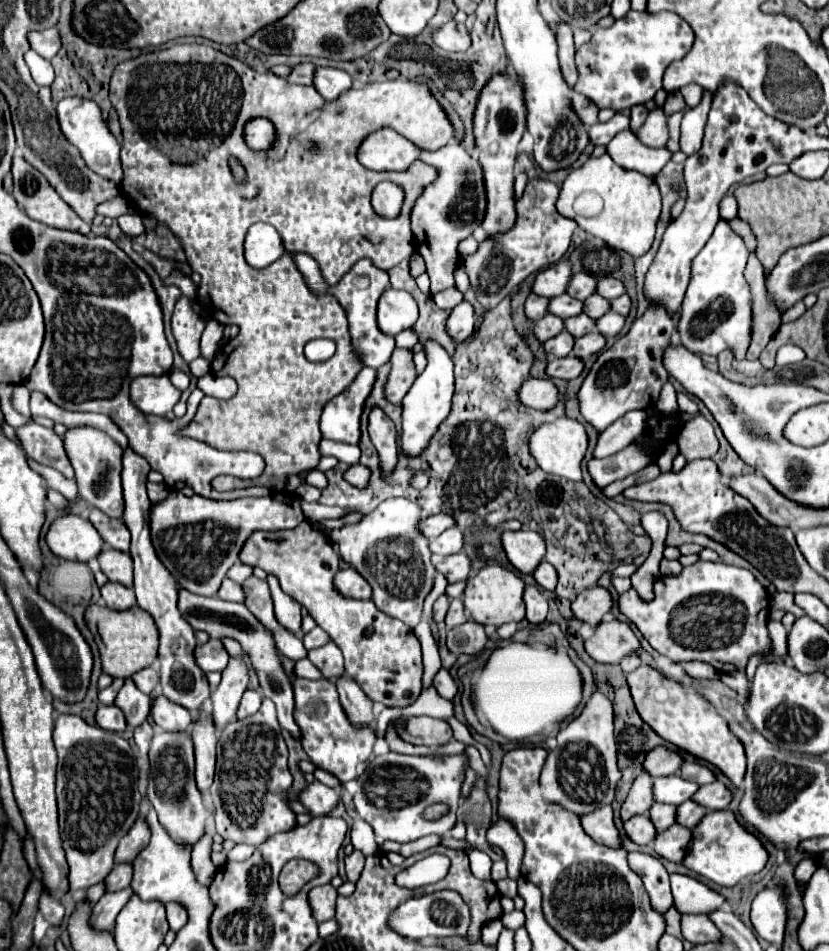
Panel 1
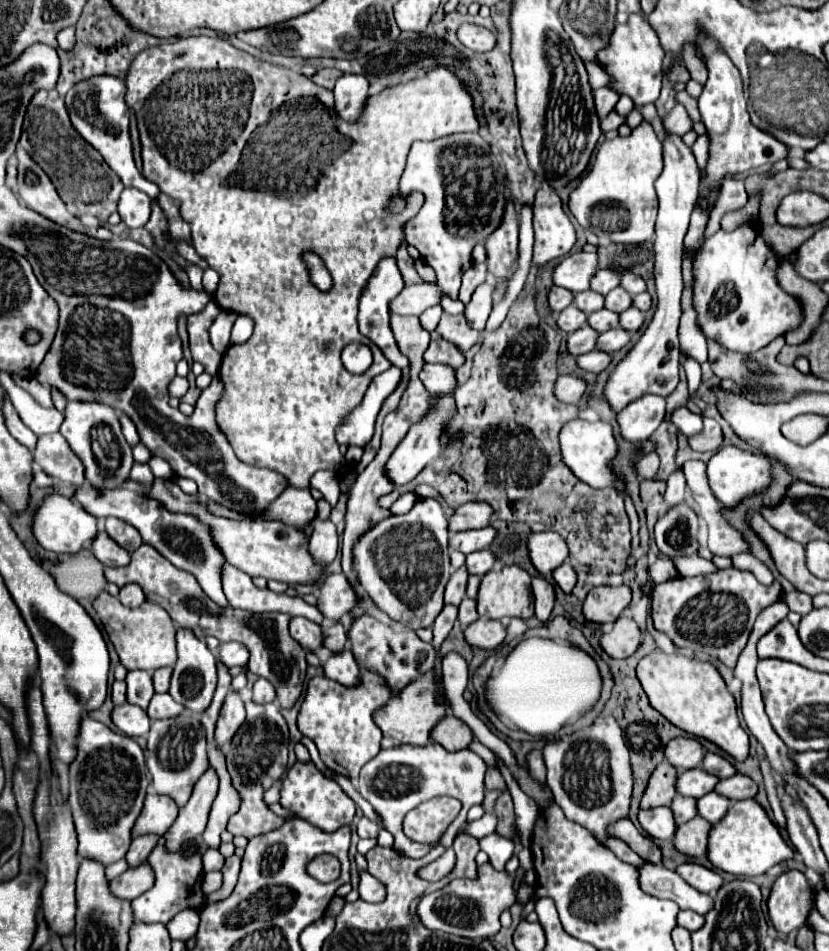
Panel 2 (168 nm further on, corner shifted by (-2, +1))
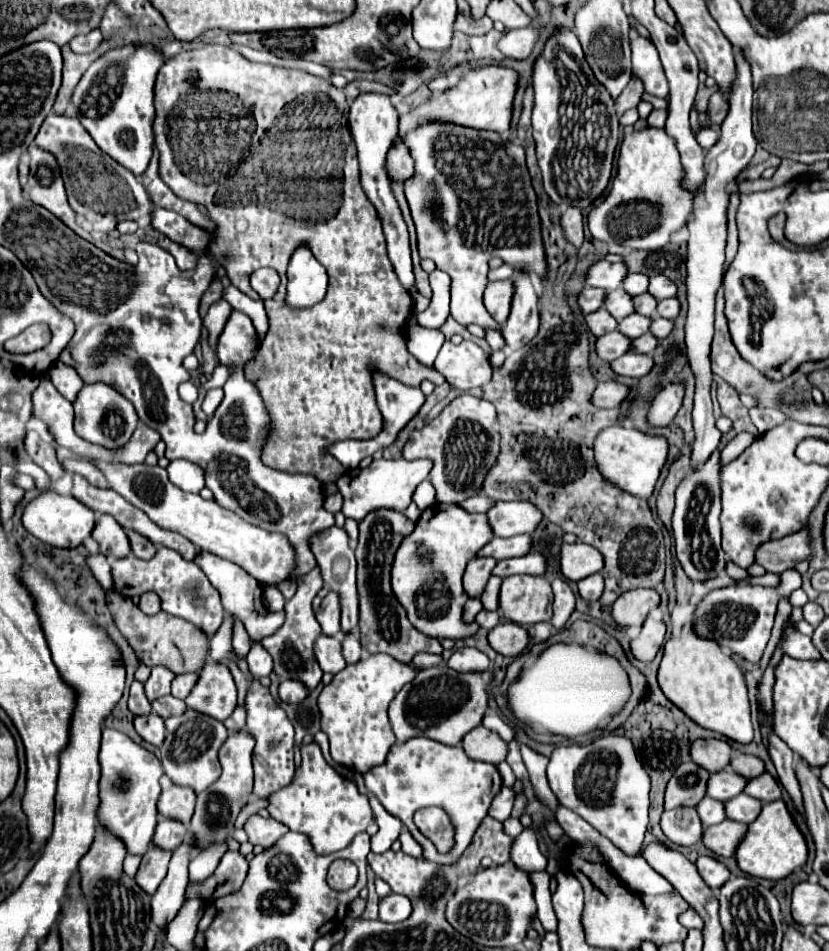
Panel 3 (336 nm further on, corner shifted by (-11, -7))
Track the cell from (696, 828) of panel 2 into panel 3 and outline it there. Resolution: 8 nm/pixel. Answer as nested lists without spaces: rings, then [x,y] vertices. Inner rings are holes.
[[[725,819],[723,823],[707,827],[703,831],[703,845],[715,855],[731,857],[735,853],[735,843],[739,843],[745,829],[745,823],[731,823],[729,819]]]

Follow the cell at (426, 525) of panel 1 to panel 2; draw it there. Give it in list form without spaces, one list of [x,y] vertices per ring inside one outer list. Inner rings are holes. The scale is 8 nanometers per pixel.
[[[468,501],[466,505],[456,509],[456,515],[450,519],[450,531],[468,531],[468,529],[482,529],[492,523],[494,509],[490,503],[482,501]]]

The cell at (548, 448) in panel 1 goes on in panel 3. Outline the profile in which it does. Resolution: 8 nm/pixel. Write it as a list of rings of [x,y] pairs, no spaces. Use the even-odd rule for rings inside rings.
[[[613,425],[597,433],[593,441],[593,451],[597,471],[607,485],[625,491],[629,495],[635,495],[639,499],[649,499],[667,457],[667,441],[659,435],[647,435],[637,429]]]

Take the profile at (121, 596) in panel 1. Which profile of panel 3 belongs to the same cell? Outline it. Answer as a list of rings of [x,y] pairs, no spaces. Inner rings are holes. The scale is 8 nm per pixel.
[[[143,593],[139,599],[139,609],[145,615],[155,615],[161,607],[159,607],[159,597],[155,593]]]

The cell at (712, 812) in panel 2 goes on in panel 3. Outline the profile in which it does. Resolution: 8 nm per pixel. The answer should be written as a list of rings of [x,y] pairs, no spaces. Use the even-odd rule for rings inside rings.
[[[741,793],[735,799],[729,799],[725,803],[725,813],[727,813],[727,819],[739,821],[739,823],[745,823],[747,825],[747,823],[751,823],[759,815],[761,805],[763,805],[761,801],[751,799],[749,795]]]

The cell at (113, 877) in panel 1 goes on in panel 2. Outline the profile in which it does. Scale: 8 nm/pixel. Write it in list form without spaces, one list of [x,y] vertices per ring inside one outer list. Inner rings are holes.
[[[142,835],[142,837],[136,837],[126,853],[126,861],[130,863],[130,867],[136,867],[140,863],[144,863],[150,855],[150,851],[158,845],[160,841],[160,835]]]

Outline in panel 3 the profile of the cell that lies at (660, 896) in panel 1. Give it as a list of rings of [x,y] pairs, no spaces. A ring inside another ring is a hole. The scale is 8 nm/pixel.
[[[607,735],[587,747],[557,747],[549,757],[547,779],[563,807],[583,817],[625,855],[639,855],[649,823],[649,775],[631,739]]]

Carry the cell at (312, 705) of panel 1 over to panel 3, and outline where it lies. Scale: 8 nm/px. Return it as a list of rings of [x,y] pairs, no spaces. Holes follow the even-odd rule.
[[[377,653],[365,655],[355,667],[345,667],[329,685],[323,687],[317,705],[321,711],[321,731],[329,737],[333,761],[357,773],[367,773],[371,767],[385,763],[385,757],[395,743],[387,719],[387,707],[413,677],[415,671],[409,665]]]

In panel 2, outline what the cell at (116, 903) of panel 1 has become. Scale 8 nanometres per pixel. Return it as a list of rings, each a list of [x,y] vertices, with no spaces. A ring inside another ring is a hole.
[[[142,863],[138,867],[130,867],[118,879],[112,879],[112,893],[120,899],[136,899],[144,891],[148,891],[154,885],[154,871],[150,871],[148,863]]]

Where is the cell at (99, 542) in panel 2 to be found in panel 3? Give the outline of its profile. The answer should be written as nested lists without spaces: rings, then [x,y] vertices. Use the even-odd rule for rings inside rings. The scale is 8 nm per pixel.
[[[97,515],[97,525],[91,535],[99,543],[99,553],[115,559],[125,559],[131,553],[125,531],[117,525],[111,515]]]

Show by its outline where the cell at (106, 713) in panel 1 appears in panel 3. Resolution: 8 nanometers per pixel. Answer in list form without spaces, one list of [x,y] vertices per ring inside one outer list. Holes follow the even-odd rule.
[[[153,711],[147,713],[147,715],[137,715],[133,719],[133,725],[135,725],[135,731],[151,745],[157,745],[161,747],[163,739],[165,739],[165,725],[163,725],[163,719],[159,715],[155,715]]]

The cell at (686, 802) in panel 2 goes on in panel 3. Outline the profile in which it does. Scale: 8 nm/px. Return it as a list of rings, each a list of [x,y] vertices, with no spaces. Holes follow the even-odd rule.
[[[703,797],[701,803],[695,809],[699,813],[699,819],[703,823],[703,829],[705,827],[711,827],[711,825],[717,825],[717,823],[721,823],[725,819],[725,815],[723,815],[723,803],[719,803],[715,799]]]

